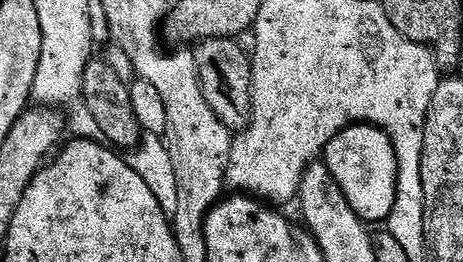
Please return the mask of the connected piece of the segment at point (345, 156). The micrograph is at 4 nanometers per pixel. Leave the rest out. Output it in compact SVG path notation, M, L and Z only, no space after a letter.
M350 124L324 146L322 157L361 221L389 220L396 199L397 167L395 149L383 130L376 125Z

